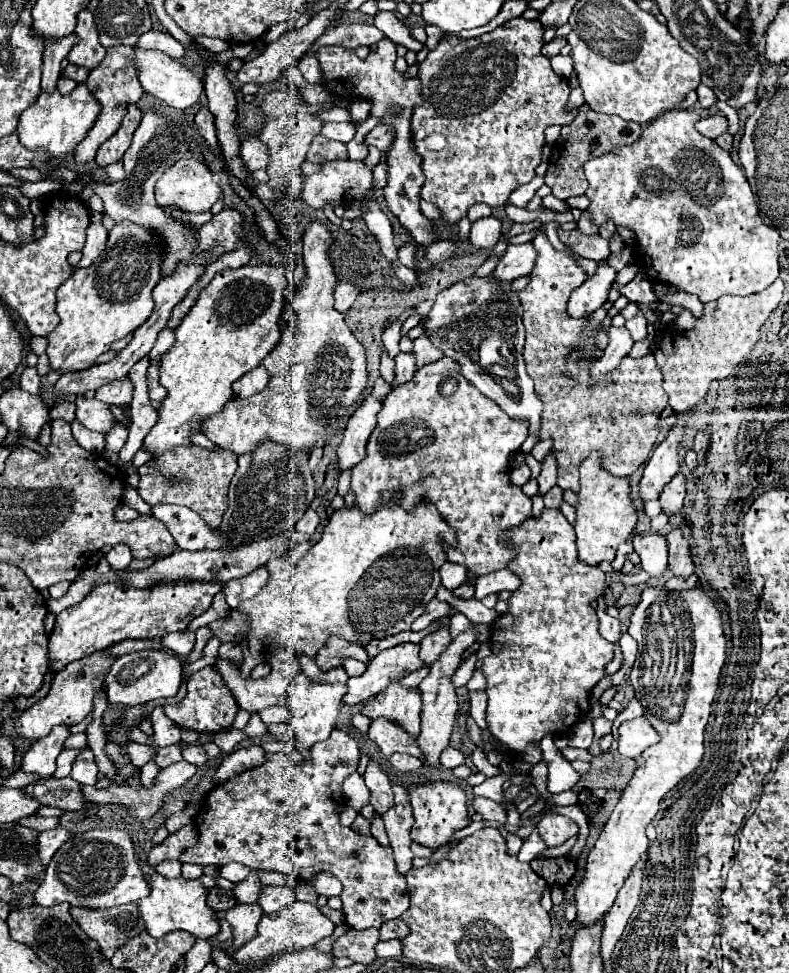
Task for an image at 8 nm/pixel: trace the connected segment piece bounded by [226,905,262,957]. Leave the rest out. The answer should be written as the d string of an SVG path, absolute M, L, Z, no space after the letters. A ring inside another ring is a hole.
M236 905L226 911L226 919L230 921L230 925L234 929L234 945L228 951L228 955L232 957L232 953L240 945L244 945L246 941L256 937L256 925L262 919L262 909L260 909L260 905Z

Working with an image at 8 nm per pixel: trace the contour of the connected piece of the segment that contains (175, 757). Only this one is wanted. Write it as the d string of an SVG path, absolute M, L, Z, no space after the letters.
M170 745L170 747L160 749L154 761L158 763L158 767L160 767L160 769L164 769L164 767L170 767L172 763L178 763L180 759L182 759L182 753L180 753L178 745Z

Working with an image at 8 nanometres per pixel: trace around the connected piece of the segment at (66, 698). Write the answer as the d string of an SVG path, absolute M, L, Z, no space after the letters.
M96 651L80 661L68 663L62 671L58 671L54 675L50 693L46 697L42 697L40 701L36 701L30 709L20 713L20 717L16 719L16 725L14 725L16 731L28 741L36 741L40 737L46 737L54 725L80 723L88 713L92 713L92 699L102 689L104 677L108 675L108 669L112 667L112 663L114 663L114 659L106 651Z

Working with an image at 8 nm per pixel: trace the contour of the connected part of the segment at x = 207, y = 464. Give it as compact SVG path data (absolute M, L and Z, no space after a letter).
M178 445L138 469L140 479L137 491L150 506L172 504L188 507L216 529L228 507L228 485L238 467L236 459L236 453L224 449Z

